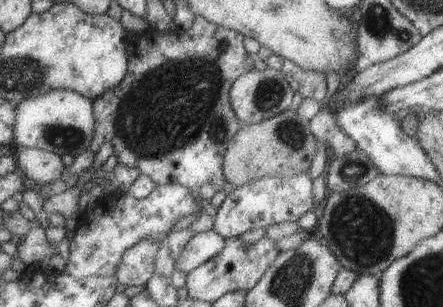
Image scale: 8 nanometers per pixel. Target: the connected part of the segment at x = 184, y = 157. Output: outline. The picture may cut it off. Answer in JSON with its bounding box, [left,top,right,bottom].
[88,16,256,201]

